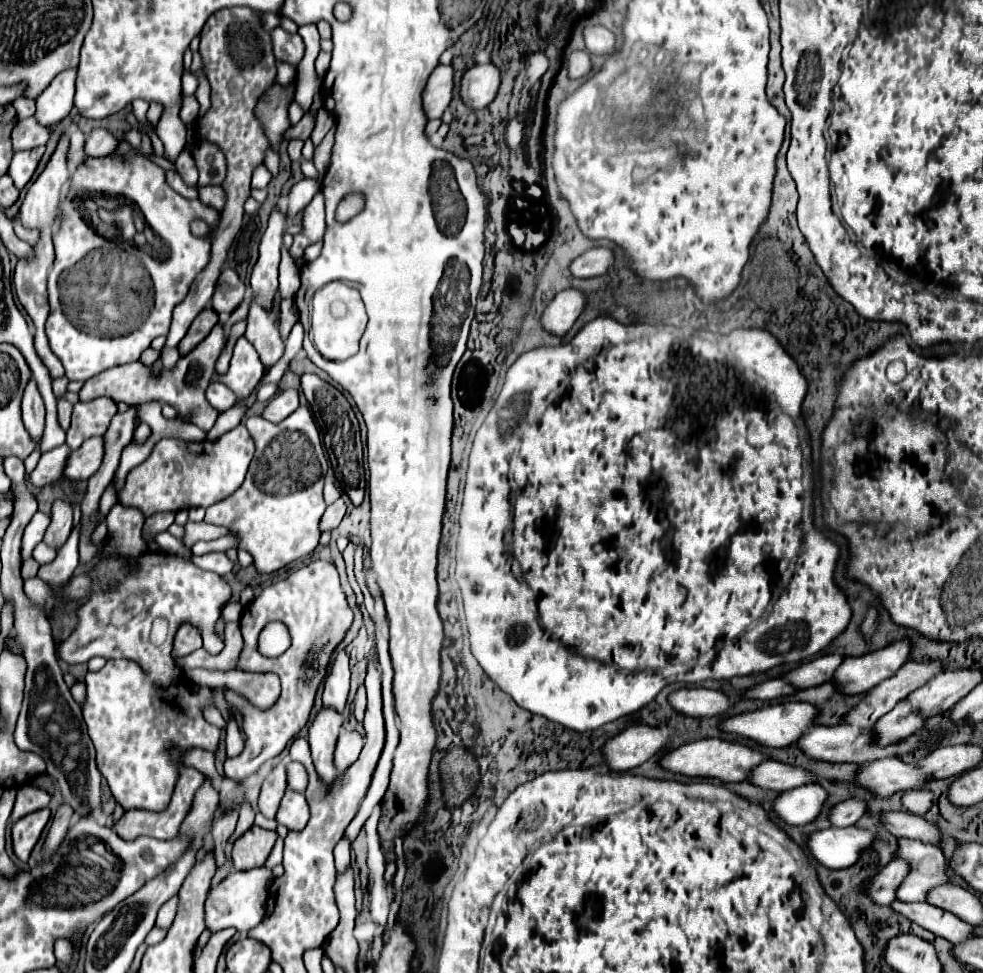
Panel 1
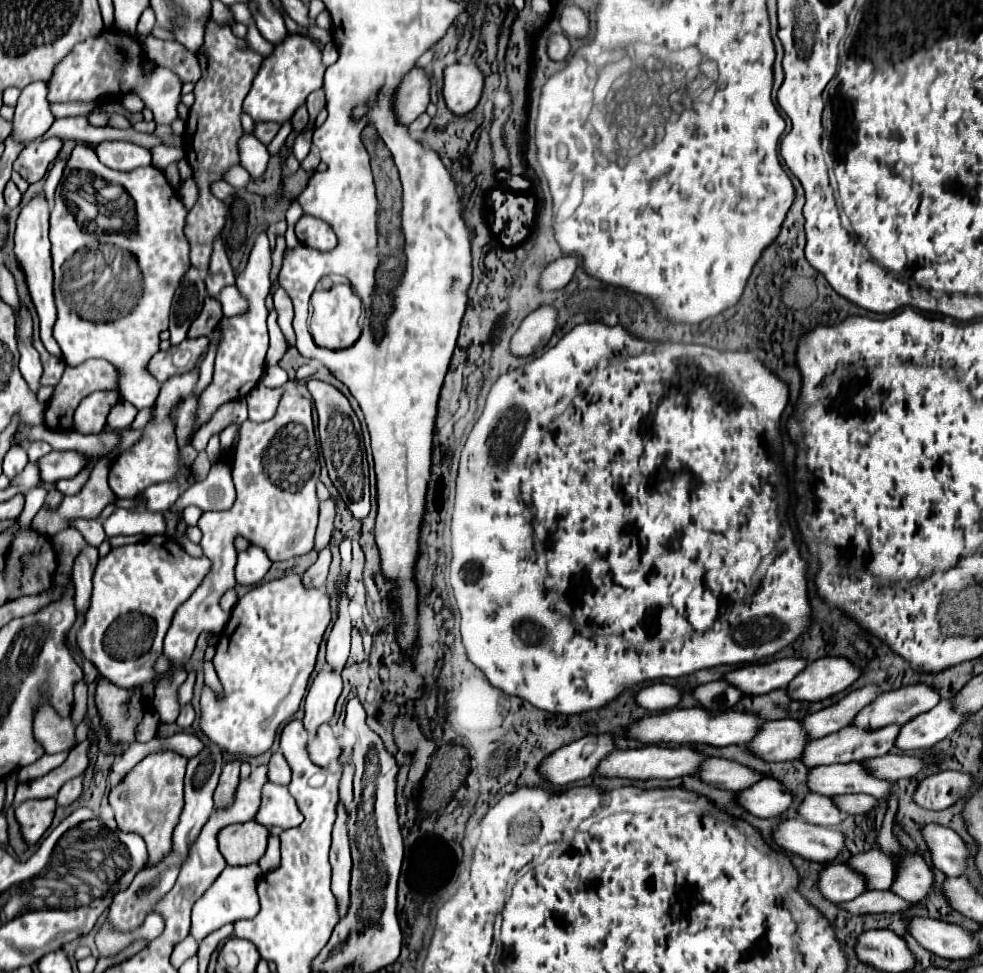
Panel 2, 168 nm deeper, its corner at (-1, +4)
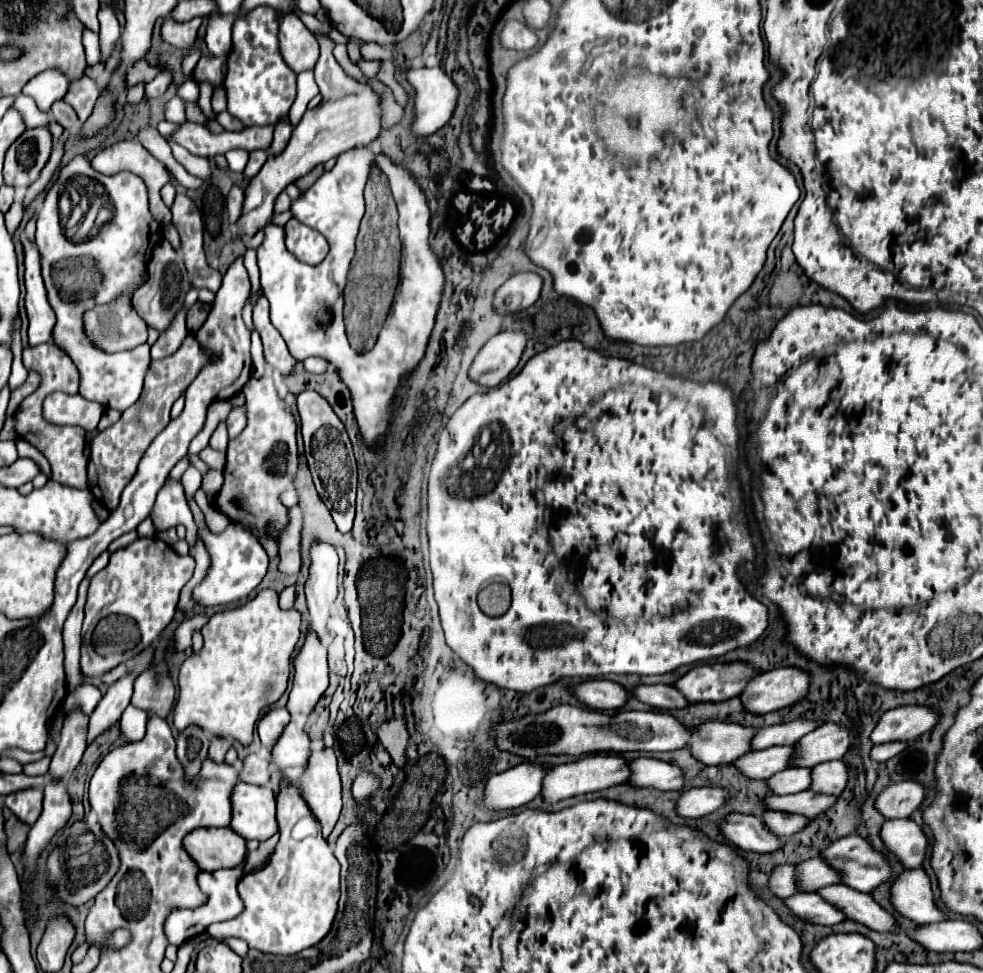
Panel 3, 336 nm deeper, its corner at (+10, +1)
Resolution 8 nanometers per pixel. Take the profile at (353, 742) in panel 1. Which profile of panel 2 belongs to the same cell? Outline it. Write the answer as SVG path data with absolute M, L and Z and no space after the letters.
M322 725L322 729L318 729L318 737L308 741L308 749L310 749L312 761L316 765L322 765L324 769L332 761L338 761L342 755L342 747L340 747L338 737L334 735L330 725Z

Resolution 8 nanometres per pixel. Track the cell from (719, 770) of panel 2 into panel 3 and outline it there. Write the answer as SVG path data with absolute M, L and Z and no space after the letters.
M633 758L629 760L633 788L653 788L653 790L681 790L683 772L667 762L655 758Z

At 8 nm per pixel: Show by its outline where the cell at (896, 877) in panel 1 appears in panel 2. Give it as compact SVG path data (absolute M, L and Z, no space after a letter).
M830 865L820 877L822 895L834 903L846 903L868 891L866 877L848 865Z

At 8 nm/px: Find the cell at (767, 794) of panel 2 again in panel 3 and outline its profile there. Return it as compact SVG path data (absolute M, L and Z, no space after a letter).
M691 788L679 796L675 802L675 812L683 818L701 818L717 810L729 796L731 792L721 788Z

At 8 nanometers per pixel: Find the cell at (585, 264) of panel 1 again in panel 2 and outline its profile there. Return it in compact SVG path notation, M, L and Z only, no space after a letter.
M566 255L566 257L556 259L554 263L550 263L542 271L540 287L542 289L562 289L562 287L566 287L572 281L572 277L574 277L578 267L580 267L580 259L578 257Z

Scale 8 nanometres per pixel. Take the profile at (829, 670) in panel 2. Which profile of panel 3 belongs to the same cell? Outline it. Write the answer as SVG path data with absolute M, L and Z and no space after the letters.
M775 668L749 680L739 694L751 714L769 714L801 700L809 690L809 674L799 668Z

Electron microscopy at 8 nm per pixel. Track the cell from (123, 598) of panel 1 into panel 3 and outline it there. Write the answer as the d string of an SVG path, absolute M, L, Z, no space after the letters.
M137 538L133 544L129 544L127 548L121 548L117 552L111 554L111 560L107 564L107 568L103 568L101 572L97 572L93 578L91 578L91 584L89 584L89 592L87 592L87 602L85 602L85 622L83 622L83 644L81 644L81 668L83 668L83 674L85 676L101 676L105 674L107 670L115 668L117 664L121 662L127 662L131 660L131 656L137 656L139 652L143 652L143 648L147 648L147 644L153 644L159 636L159 632L168 626L173 620L176 613L177 602L179 602L179 592L181 588L189 582L191 574L193 574L193 568L195 568L195 560L187 554L187 556L179 556L173 552L173 548L169 544L165 544L163 540L159 538Z

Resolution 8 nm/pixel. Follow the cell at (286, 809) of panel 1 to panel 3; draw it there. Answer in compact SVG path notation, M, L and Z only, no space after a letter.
M235 784L231 792L231 830L245 840L267 840L279 826L275 818L275 796L271 788Z

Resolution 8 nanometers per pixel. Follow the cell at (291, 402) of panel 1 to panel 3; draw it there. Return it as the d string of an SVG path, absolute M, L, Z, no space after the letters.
M235 408L229 412L225 424L227 424L227 432L229 432L229 438L235 438L247 424L247 418L245 418L245 408Z

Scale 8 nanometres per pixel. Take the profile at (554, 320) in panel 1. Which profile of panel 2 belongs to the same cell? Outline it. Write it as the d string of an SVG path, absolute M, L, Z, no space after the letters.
M542 305L532 311L520 325L520 329L512 337L512 353L526 357L540 351L556 331L558 309L552 305Z

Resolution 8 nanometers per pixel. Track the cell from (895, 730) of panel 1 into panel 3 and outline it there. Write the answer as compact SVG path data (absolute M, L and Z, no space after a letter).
M773 746L759 752L749 752L739 756L733 766L739 774L751 780L767 780L775 772L781 772L789 766L793 746Z

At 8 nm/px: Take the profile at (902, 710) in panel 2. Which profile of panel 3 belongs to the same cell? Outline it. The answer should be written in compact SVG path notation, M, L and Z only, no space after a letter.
M821 724L813 732L805 734L793 746L791 766L793 768L813 768L815 764L839 760L849 750L847 728L839 724Z

